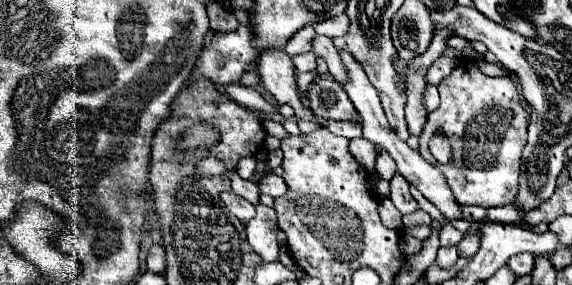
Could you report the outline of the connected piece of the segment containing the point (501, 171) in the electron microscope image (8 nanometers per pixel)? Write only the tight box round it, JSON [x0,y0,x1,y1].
[420,60,530,208]

